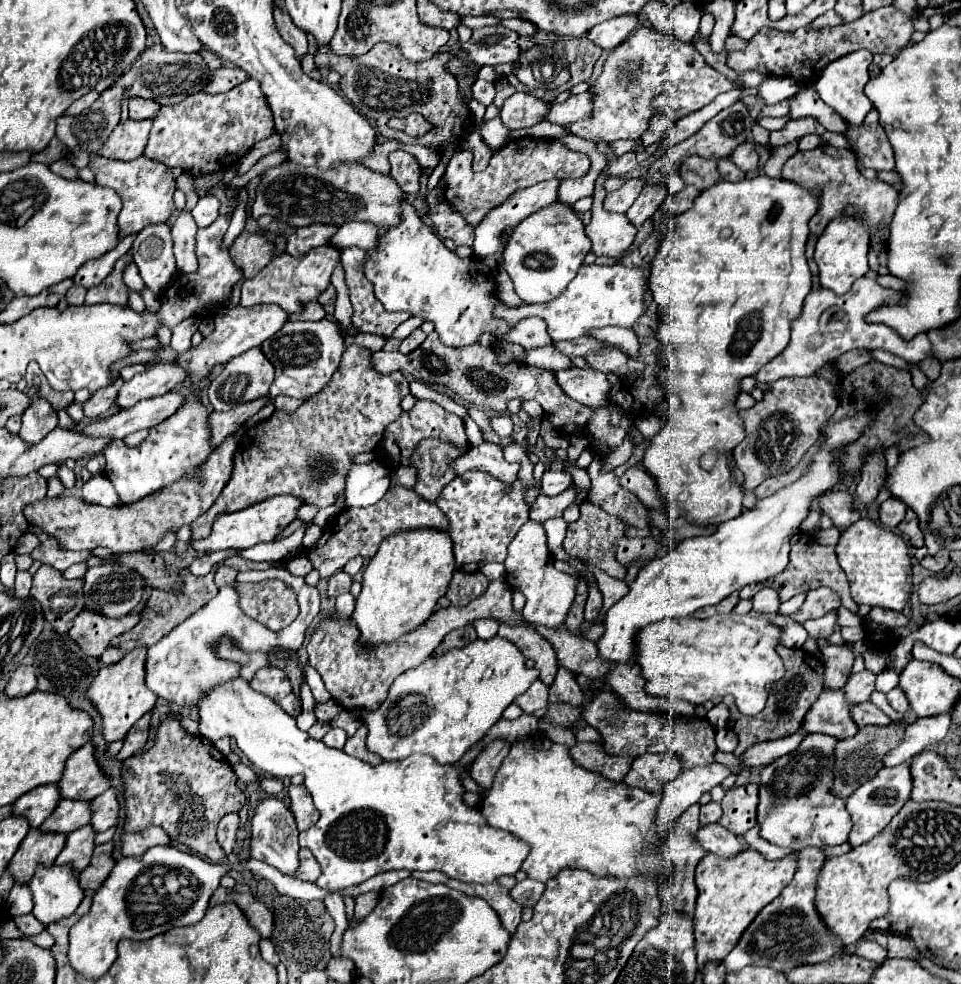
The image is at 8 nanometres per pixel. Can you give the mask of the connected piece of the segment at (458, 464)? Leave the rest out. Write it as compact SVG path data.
M478 444L472 446L464 456L454 462L454 470L464 474L468 470L482 470L492 474L502 482L514 482L518 474L518 462L506 462L502 448L496 444Z

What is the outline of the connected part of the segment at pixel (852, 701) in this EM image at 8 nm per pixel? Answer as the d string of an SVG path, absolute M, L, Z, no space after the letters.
M864 670L860 674L852 674L848 684L844 686L844 692L846 692L846 702L848 706L856 706L860 702L866 702L870 700L870 694L874 692L874 680L876 680L876 674Z

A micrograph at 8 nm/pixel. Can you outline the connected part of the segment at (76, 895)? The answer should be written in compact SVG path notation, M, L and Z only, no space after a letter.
M40 866L30 880L30 890L34 902L32 914L44 926L74 914L84 898L76 872L70 866Z

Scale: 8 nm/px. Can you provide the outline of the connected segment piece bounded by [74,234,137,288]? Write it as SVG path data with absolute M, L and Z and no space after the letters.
M137 234L126 236L124 242L120 242L114 250L110 250L108 254L104 254L104 256L98 258L98 260L92 260L92 262L84 264L84 266L80 268L80 272L76 274L76 278L74 278L74 284L76 284L76 286L84 286L84 288L92 288L92 286L100 284L100 282L112 272L112 266L116 264L116 260L130 250L130 246L132 246L136 235Z

